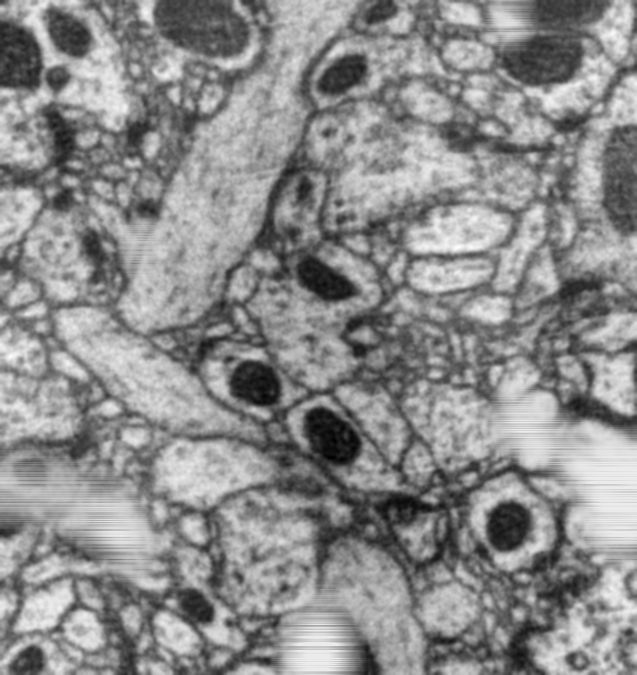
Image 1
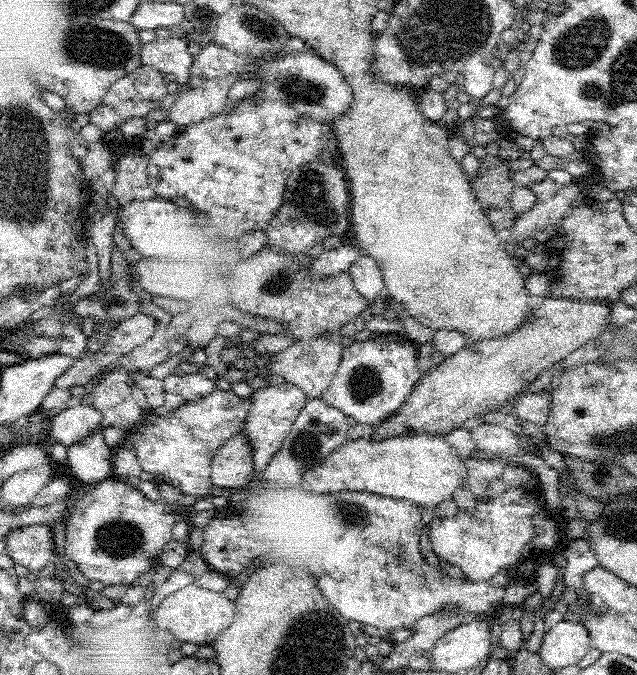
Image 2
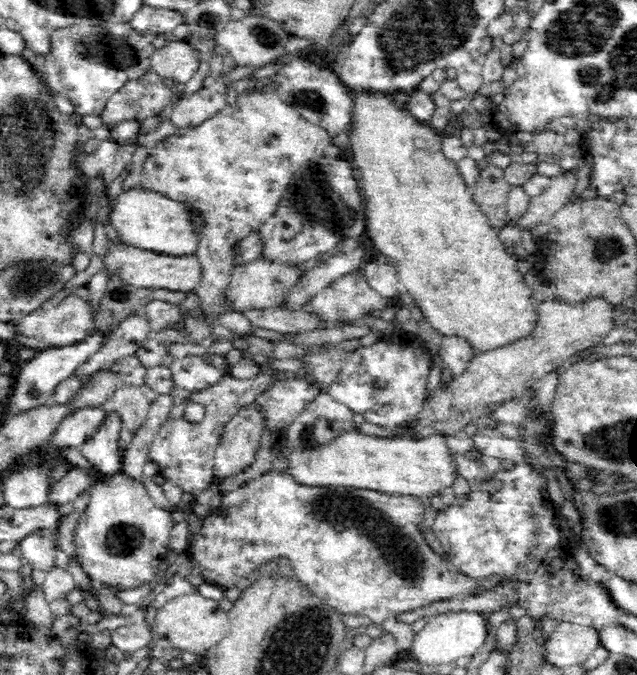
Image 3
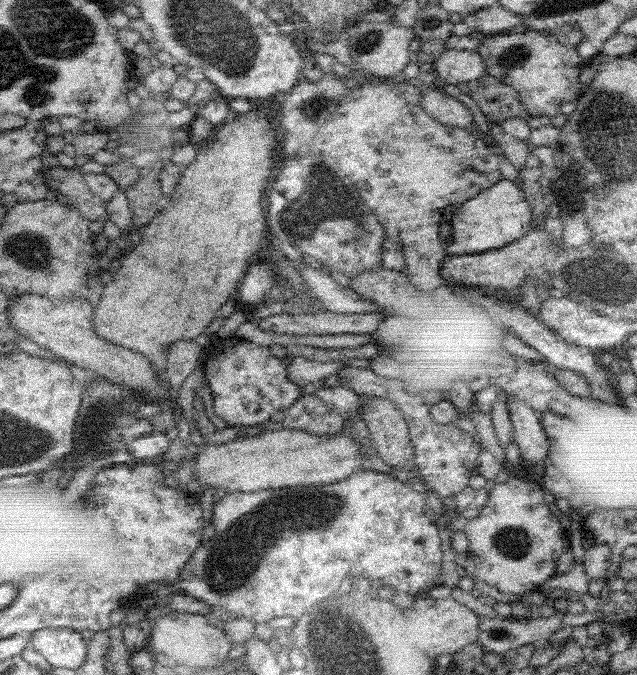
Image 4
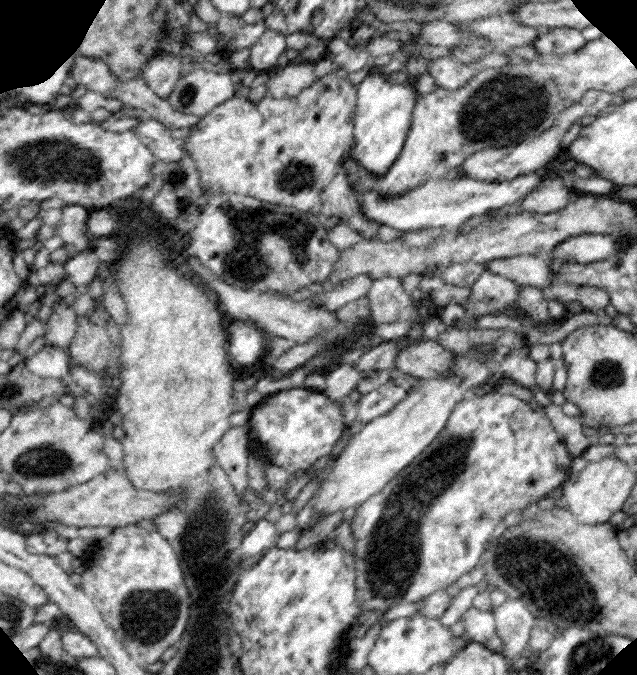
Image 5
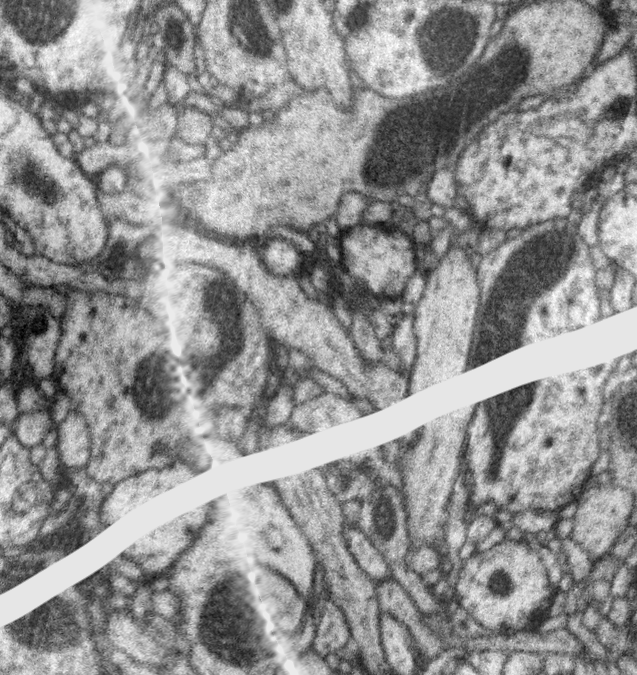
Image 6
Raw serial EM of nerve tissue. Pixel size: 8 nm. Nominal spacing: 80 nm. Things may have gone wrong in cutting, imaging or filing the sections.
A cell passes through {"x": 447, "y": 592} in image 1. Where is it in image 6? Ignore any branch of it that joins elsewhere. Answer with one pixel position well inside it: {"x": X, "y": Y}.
{"x": 602, "y": 515}

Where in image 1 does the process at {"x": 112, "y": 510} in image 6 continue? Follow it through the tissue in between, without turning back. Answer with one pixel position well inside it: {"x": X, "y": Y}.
{"x": 463, "y": 230}

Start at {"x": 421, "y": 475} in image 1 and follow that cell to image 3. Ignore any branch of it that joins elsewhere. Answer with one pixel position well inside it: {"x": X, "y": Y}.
{"x": 241, "y": 437}

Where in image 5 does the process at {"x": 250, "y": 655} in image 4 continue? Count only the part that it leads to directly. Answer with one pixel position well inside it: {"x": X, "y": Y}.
{"x": 480, "y": 626}

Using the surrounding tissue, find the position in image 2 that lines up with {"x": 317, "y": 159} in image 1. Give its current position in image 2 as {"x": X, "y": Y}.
{"x": 304, "y": 157}

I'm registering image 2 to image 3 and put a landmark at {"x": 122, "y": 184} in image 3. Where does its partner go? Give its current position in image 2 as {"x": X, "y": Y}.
{"x": 120, "y": 189}

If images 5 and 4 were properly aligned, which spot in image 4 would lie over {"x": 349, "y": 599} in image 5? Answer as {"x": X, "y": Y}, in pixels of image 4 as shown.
{"x": 181, "y": 563}

